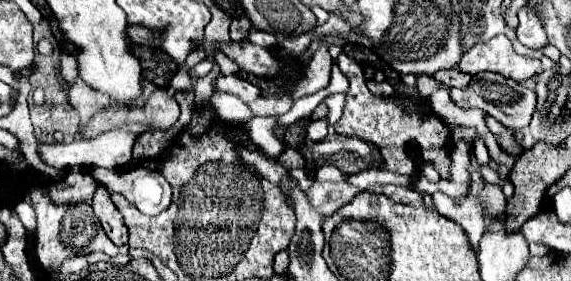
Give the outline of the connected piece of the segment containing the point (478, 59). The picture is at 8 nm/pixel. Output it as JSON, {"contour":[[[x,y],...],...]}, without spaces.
{"contour":[[[497,35],[487,43],[471,47],[459,63],[459,69],[469,75],[481,71],[493,71],[513,81],[523,81],[533,77],[539,71],[539,67],[541,67],[539,59],[529,59],[515,53],[511,41],[505,35]]]}

